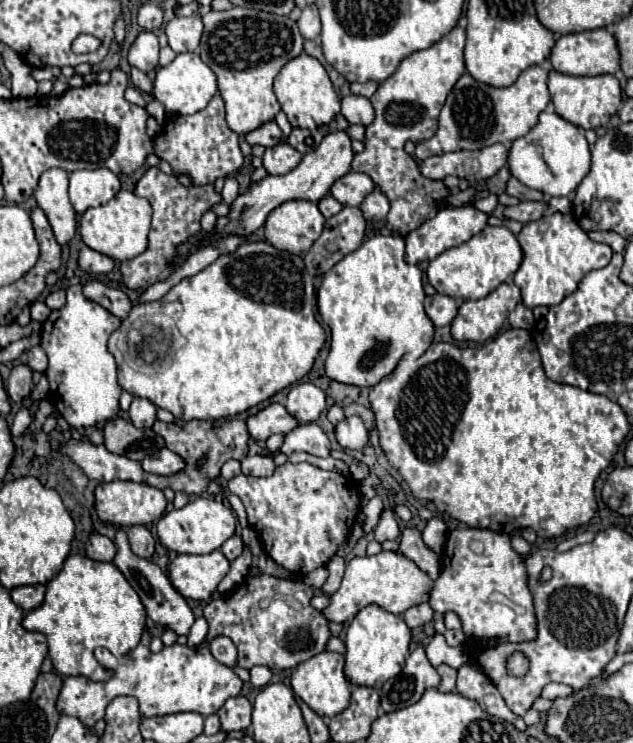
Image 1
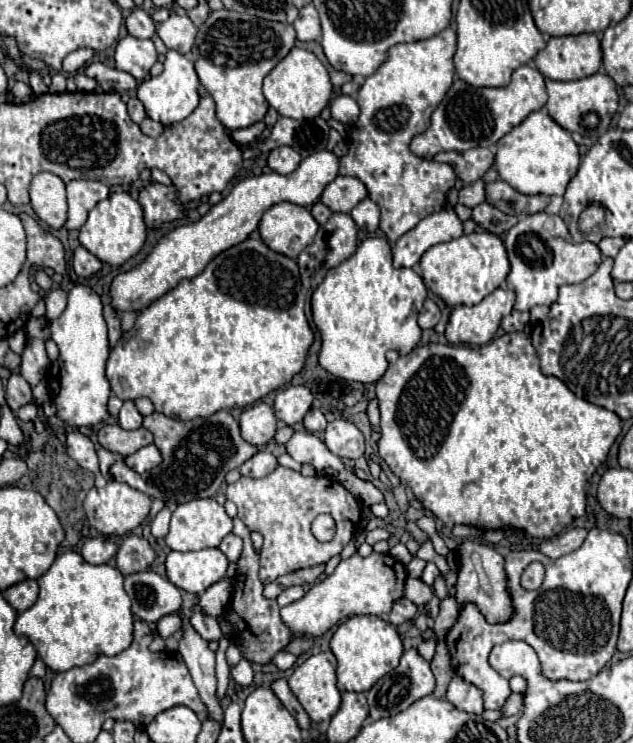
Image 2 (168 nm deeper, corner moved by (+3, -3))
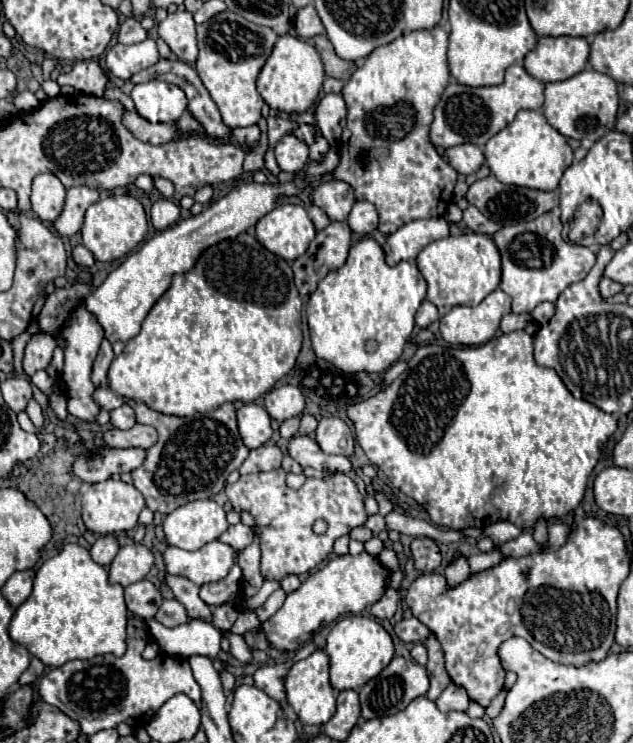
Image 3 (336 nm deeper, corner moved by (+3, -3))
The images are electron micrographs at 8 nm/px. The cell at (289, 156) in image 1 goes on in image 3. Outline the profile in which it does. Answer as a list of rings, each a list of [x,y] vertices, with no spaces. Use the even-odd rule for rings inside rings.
[[[285,135],[275,145],[275,159],[283,171],[295,173],[301,171],[309,163],[309,147],[299,141],[295,135]]]

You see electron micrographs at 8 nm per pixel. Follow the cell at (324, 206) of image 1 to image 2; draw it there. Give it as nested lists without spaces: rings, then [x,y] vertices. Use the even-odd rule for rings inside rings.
[[[317,201],[315,205],[313,205],[313,209],[311,209],[311,213],[313,213],[313,217],[315,217],[315,221],[319,223],[319,225],[323,225],[327,219],[329,219],[329,215],[331,215],[331,209],[327,209],[327,205],[323,205],[321,201]]]

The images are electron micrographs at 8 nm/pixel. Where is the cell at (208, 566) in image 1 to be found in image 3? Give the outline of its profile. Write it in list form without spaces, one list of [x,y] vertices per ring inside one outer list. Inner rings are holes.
[[[215,539],[203,545],[199,551],[183,551],[179,547],[167,547],[165,565],[171,575],[183,575],[195,585],[221,581],[235,563],[235,549]]]

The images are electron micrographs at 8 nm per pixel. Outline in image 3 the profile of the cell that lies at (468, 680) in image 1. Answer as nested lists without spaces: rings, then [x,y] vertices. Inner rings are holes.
[[[451,683],[435,701],[439,711],[465,711],[469,707],[469,695],[463,687]]]

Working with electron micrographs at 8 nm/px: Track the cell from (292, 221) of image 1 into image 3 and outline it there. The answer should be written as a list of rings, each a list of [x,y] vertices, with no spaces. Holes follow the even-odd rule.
[[[283,203],[263,215],[257,225],[257,241],[287,261],[301,257],[315,237],[315,227],[301,205]]]

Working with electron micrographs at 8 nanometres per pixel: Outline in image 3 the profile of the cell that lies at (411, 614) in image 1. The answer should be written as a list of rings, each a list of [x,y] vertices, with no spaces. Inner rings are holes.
[[[385,589],[383,597],[375,601],[375,605],[371,605],[369,611],[377,619],[391,619],[397,611],[397,603],[399,603],[399,593],[395,589]]]

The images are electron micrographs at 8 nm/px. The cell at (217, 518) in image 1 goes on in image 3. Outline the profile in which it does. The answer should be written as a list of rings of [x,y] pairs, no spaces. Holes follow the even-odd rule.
[[[213,499],[189,501],[169,513],[163,521],[167,543],[185,551],[197,551],[205,543],[219,539],[227,527],[225,509]]]

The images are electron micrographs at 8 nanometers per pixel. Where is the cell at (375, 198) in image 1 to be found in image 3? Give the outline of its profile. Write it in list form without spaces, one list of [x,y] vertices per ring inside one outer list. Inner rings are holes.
[[[357,201],[349,213],[347,223],[353,233],[359,233],[359,235],[373,233],[377,229],[375,205],[371,205],[369,201]]]

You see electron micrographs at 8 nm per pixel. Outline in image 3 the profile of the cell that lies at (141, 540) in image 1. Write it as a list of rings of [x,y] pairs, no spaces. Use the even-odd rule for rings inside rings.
[[[145,545],[121,547],[113,563],[109,565],[109,583],[119,583],[123,587],[145,579],[153,567],[153,553]]]

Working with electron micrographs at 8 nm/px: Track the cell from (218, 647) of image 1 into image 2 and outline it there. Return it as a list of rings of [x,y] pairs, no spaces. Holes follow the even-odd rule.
[[[195,607],[195,615],[191,617],[191,623],[193,623],[195,631],[197,631],[205,641],[219,641],[219,639],[223,637],[217,619],[199,613],[199,607]]]

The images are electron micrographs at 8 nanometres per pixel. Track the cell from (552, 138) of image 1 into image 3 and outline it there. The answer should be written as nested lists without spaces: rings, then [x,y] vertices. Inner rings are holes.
[[[519,111],[513,123],[487,141],[483,153],[491,173],[499,181],[543,191],[555,191],[563,171],[573,161],[573,151],[567,139],[547,123],[541,111]]]

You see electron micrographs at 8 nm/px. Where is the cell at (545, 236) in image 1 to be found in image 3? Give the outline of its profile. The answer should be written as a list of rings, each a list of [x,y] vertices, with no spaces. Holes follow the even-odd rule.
[[[555,211],[529,221],[499,229],[493,241],[501,253],[503,277],[501,289],[511,295],[515,313],[531,313],[543,301],[557,301],[557,297],[573,283],[581,281],[595,265],[595,253],[589,247],[567,243],[561,237],[561,221]],[[549,219],[549,229],[547,229]]]

